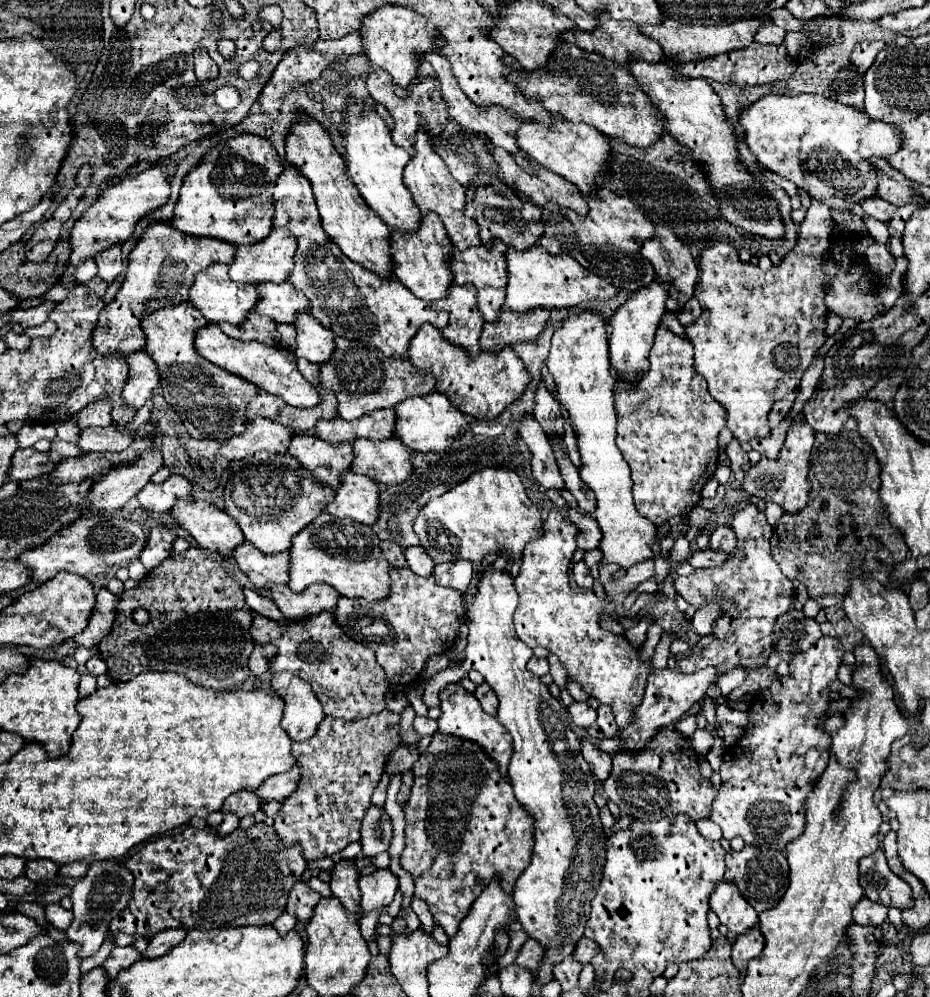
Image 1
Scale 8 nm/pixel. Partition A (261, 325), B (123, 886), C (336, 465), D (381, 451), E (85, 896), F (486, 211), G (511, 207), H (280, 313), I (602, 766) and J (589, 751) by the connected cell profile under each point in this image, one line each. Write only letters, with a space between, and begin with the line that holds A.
A
B E
C
D
F G
H
I J

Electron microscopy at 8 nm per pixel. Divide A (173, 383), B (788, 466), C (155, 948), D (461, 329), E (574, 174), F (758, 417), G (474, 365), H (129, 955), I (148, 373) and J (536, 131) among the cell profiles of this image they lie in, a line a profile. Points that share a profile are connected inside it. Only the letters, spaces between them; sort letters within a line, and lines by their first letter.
A
B
C
D
E J
F
G
H
I

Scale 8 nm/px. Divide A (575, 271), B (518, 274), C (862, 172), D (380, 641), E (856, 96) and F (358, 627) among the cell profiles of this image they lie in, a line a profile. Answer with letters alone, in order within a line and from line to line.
A B
C
D F
E

